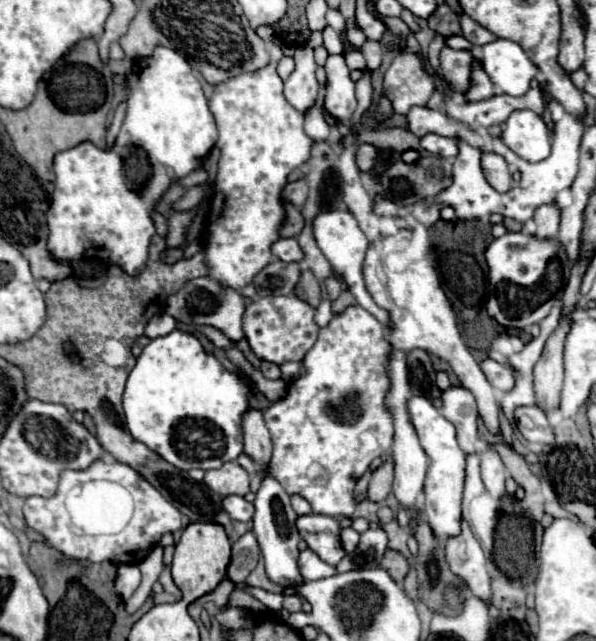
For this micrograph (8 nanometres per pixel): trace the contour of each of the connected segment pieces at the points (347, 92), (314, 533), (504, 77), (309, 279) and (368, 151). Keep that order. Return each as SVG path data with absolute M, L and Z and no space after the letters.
M330 55L324 69L328 75L324 107L332 117L348 121L356 111L356 97L354 97L354 81L350 79L344 55Z
M302 515L296 521L296 527L308 547L326 563L338 565L346 555L340 543L340 525L334 517L328 515Z
M496 39L482 47L482 67L500 93L520 97L530 89L538 67L528 59L522 47L508 39Z
M304 269L302 275L300 275L300 281L296 285L296 291L294 291L300 299L304 299L306 303L310 303L312 307L316 307L320 303L320 285L316 281L316 277L312 275L312 271Z
M362 143L356 151L356 163L358 163L358 169L360 171L370 171L376 163L376 157L378 157L378 149L374 145L366 145Z

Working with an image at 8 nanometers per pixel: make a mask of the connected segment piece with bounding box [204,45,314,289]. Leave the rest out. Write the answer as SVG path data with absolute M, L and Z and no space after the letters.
M272 45L270 63L266 67L218 83L214 87L214 95L208 99L210 111L214 113L218 133L220 133L216 141L216 147L220 149L220 159L218 159L218 173L214 181L212 199L218 201L222 199L222 209L216 217L210 215L206 227L204 263L208 267L208 277L218 281L222 287L244 289L246 285L252 283L254 275L260 273L272 261L270 247L280 239L278 231L286 219L282 189L288 183L290 171L294 171L296 167L300 167L310 159L310 149L314 141L306 137L302 129L304 115L300 111L294 111L294 107L290 107L290 103L284 99L282 79L276 73L276 65L282 59L282 55L284 55L282 47Z

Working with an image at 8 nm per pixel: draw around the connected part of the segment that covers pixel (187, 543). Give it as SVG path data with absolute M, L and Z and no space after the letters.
M190 523L184 531L180 541L176 543L174 559L170 569L174 571L174 583L182 591L182 597L192 603L208 593L212 593L218 583L226 577L226 569L230 563L230 541L226 531L218 527L218 523Z

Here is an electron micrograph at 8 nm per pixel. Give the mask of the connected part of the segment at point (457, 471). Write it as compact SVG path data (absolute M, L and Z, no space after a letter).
M412 397L408 401L408 411L410 411L412 423L418 431L420 445L430 459L430 467L426 471L426 481L424 481L424 497L426 497L424 499L424 515L426 515L428 523L432 525L434 535L438 535L438 539L458 535L460 521L462 521L460 501L462 501L462 489L464 489L466 455L458 447L456 429L450 421L444 419L444 415L428 399Z

